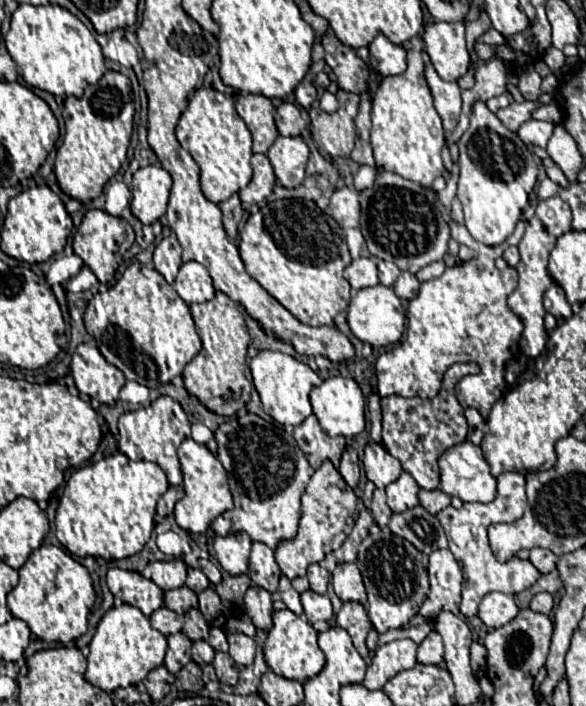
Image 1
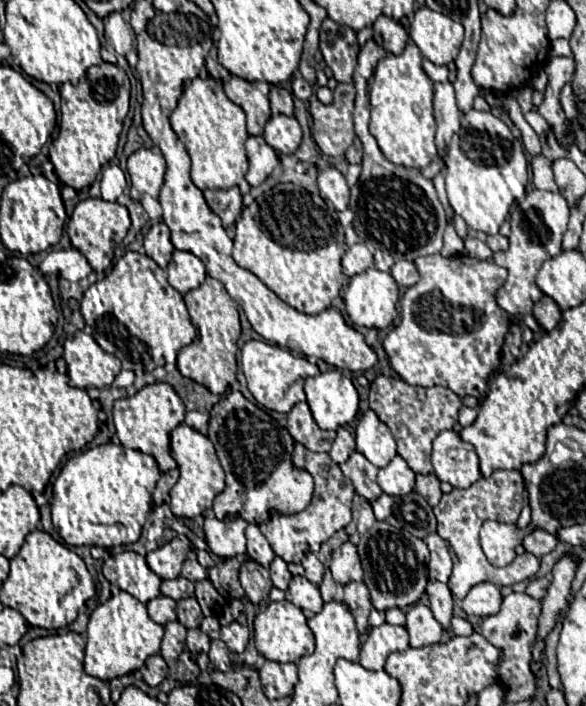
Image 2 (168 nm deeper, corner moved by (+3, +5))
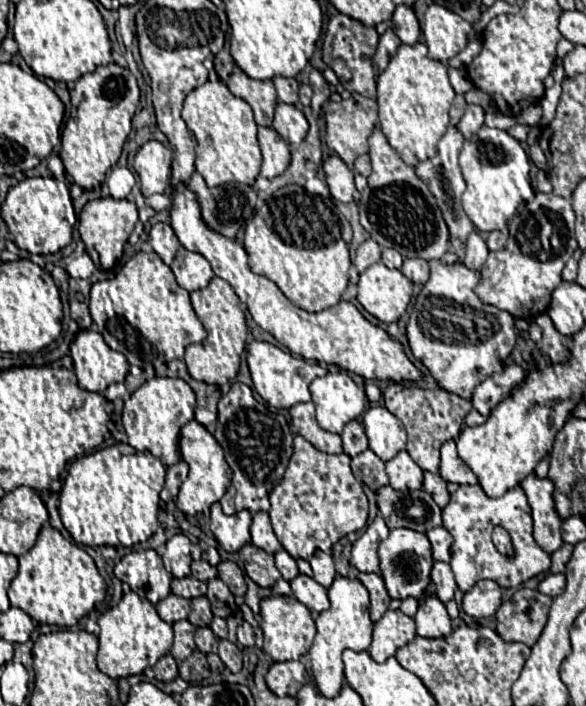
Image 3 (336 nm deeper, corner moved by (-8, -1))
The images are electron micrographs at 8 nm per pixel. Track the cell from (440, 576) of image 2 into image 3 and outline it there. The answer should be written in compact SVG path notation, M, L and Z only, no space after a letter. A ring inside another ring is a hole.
M437 526L435 530L427 530L427 538L431 542L433 558L449 562L451 560L451 544L453 544L451 534L443 526Z

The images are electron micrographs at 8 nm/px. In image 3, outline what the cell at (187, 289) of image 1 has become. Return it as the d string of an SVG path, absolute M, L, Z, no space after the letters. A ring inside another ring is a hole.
M183 246L175 254L171 270L173 270L179 286L185 288L187 292L205 288L209 284L209 280L213 278L213 270L211 270L209 262L201 254L189 252Z

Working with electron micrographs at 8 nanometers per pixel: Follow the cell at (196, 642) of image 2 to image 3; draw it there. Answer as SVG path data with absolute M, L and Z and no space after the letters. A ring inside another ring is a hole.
M203 626L203 628L195 630L195 644L201 652L205 652L205 654L217 652L217 642L219 642L219 638L215 638L215 634L211 632L209 626Z

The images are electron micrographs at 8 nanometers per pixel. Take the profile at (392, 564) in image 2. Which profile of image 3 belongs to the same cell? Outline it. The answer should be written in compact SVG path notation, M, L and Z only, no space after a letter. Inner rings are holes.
M395 528L389 532L389 536L379 544L379 560L381 560L381 576L385 580L387 592L391 598L405 600L409 596L421 598L429 580L431 580L431 546L425 534L409 530L409 528Z

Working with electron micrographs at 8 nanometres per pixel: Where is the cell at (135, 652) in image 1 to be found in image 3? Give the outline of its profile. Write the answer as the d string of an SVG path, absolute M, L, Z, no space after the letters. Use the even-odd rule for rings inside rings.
M135 592L123 594L121 602L99 616L99 652L96 662L101 672L117 678L127 678L133 674L141 674L147 666L155 666L155 662L169 654L173 644L173 628L163 622L151 602L139 598Z

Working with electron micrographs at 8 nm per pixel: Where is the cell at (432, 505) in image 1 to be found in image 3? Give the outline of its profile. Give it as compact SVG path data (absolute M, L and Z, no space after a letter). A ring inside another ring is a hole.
M425 472L423 478L423 490L433 496L433 500L443 508L449 502L449 492L447 492L447 482L439 474Z

